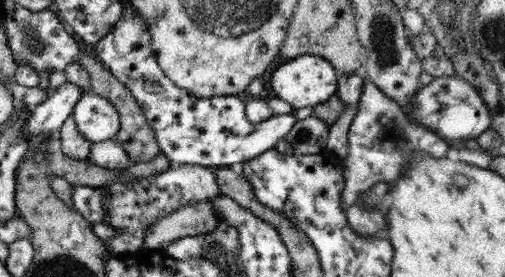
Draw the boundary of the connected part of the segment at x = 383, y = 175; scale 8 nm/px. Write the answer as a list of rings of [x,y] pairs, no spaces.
[[[365,76],[361,98],[357,103],[357,113],[348,130],[349,153],[344,160],[343,176],[345,188],[341,192],[342,208],[347,212],[349,206],[361,192],[378,182],[391,182],[403,174],[413,152],[427,152],[433,158],[453,156],[449,143],[439,134],[413,124],[403,112],[397,101],[389,98]]]

